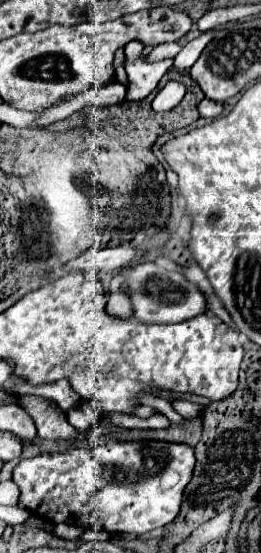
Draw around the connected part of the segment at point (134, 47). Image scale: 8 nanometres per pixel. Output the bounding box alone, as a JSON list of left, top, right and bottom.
[125,40,173,100]

